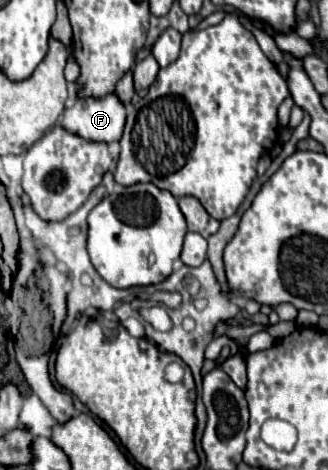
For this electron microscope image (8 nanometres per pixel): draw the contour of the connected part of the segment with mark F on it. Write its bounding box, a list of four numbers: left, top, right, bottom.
[60,96,126,142]

